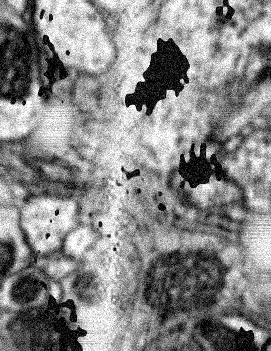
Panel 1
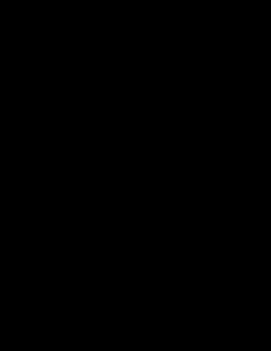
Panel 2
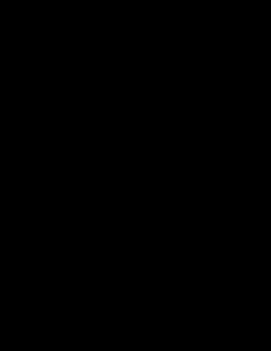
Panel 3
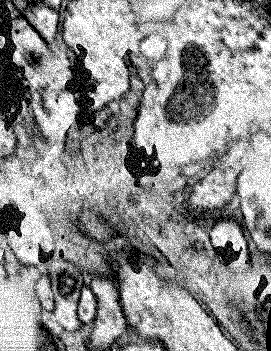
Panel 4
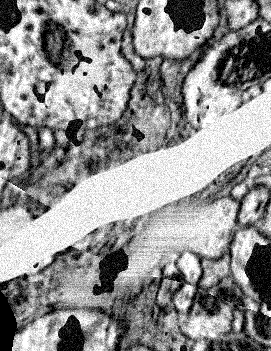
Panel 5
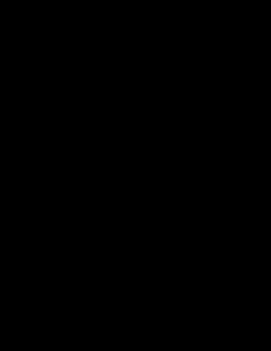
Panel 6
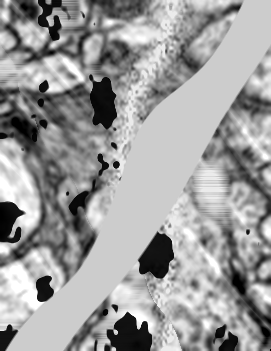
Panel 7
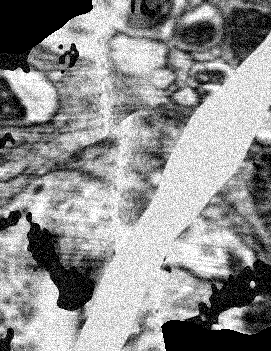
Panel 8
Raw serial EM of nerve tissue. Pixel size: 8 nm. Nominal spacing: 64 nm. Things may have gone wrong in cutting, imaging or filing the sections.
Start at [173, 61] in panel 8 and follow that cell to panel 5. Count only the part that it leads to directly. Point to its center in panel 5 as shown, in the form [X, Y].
[213, 273]

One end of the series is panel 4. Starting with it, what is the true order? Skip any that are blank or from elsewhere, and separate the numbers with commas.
4, 7, 5, 1, 8

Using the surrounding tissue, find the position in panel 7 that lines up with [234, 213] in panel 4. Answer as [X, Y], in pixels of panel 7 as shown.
[270, 198]

